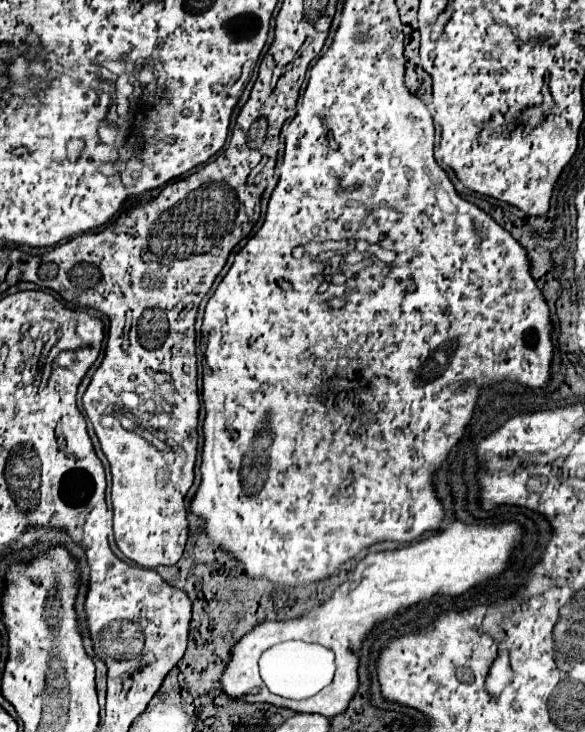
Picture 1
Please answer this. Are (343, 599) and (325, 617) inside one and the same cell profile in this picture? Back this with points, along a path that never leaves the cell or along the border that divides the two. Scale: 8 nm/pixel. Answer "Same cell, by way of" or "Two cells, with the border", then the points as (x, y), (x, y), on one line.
Same cell, by way of (335, 610)

